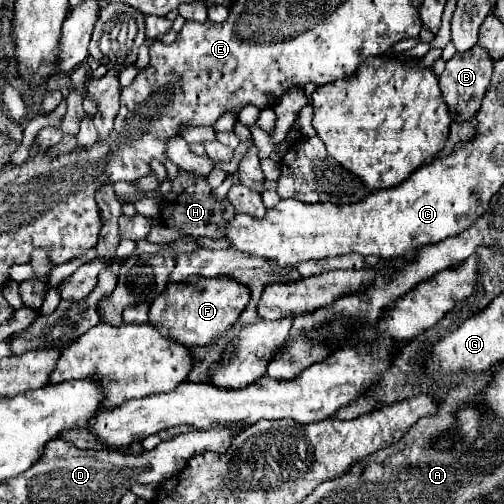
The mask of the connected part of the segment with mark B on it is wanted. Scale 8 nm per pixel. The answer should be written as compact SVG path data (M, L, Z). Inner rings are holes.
M478 44L470 52L446 62L446 70L440 76L440 88L444 92L444 100L450 108L450 116L454 122L466 122L478 112L480 102L482 102L486 88L490 84L492 64L494 64L494 60L490 58L490 54L484 48L480 48Z

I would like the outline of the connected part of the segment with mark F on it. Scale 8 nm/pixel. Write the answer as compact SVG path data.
M198 276L198 280L188 280L186 284L166 284L166 288L154 298L148 318L162 336L180 342L186 348L210 346L236 324L240 312L248 306L248 300L248 288L238 284L236 280L230 280L228 276Z

